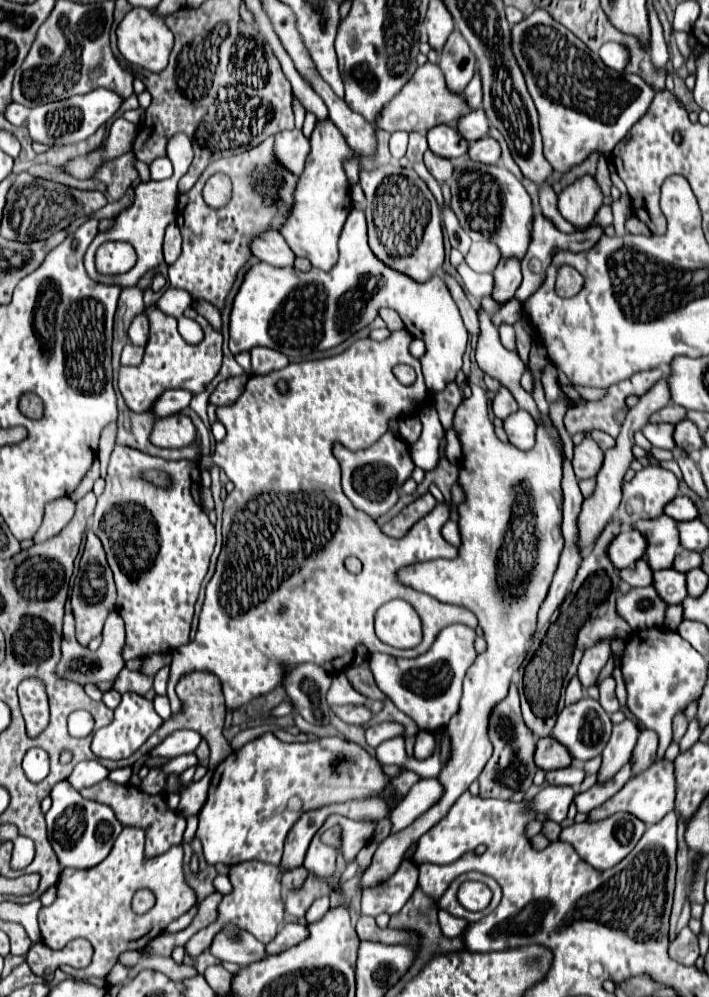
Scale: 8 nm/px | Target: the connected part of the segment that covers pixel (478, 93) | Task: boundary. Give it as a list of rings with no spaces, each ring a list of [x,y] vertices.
[[[478,74],[472,78],[472,84],[466,86],[462,96],[464,96],[464,100],[466,100],[470,110],[478,110],[480,108],[480,104],[482,104],[482,84],[480,84],[480,76]]]

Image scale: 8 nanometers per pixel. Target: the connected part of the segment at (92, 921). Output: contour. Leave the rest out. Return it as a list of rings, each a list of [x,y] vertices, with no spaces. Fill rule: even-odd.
[[[124,828],[116,838],[112,852],[106,860],[90,870],[72,870],[72,906],[48,906],[38,914],[42,942],[60,950],[74,938],[86,938],[92,948],[92,964],[88,968],[70,968],[60,966],[68,976],[88,980],[104,978],[112,966],[118,962],[118,956],[126,950],[140,950],[140,944],[130,944],[134,940],[156,938],[172,920],[186,914],[196,904],[194,890],[184,880],[182,846],[172,846],[168,852],[146,858],[144,854],[144,830],[142,828]],[[148,888],[156,894],[156,906],[138,916],[132,912],[130,902],[136,890]]]

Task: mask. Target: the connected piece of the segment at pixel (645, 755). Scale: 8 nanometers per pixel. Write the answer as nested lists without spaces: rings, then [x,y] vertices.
[[[642,730],[638,744],[632,752],[634,758],[634,774],[644,772],[654,760],[656,760],[656,748],[658,748],[658,736],[654,730]]]

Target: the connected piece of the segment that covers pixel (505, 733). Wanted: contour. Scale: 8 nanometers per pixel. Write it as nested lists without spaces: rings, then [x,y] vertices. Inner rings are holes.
[[[514,682],[510,684],[508,696],[496,704],[490,716],[488,724],[488,738],[492,740],[494,752],[492,758],[486,762],[484,770],[480,772],[480,796],[482,798],[500,798],[508,800],[514,792],[520,790],[520,784],[524,778],[534,778],[536,774],[536,764],[534,764],[534,750],[536,750],[536,738],[534,734],[526,728],[522,714],[520,714],[520,700],[518,700],[518,690]]]

